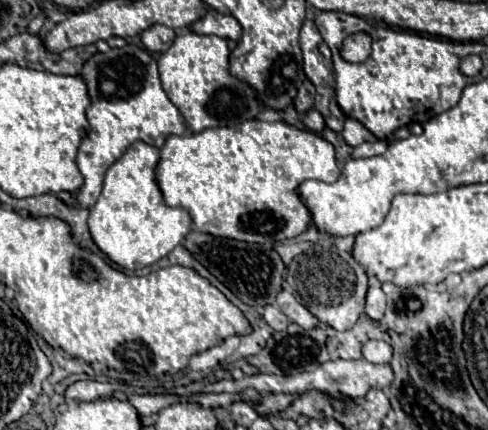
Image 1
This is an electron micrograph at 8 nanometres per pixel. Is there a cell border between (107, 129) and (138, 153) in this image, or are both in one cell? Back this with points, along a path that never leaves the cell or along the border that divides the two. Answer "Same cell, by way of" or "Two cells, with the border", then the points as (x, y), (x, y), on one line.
Two cells, with the border (101, 194), (106, 171), (122, 157), (130, 148), (130, 145), (133, 145), (136, 141), (144, 141), (144, 143), (160, 149)

